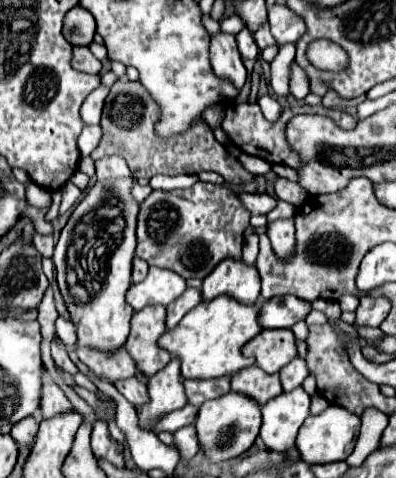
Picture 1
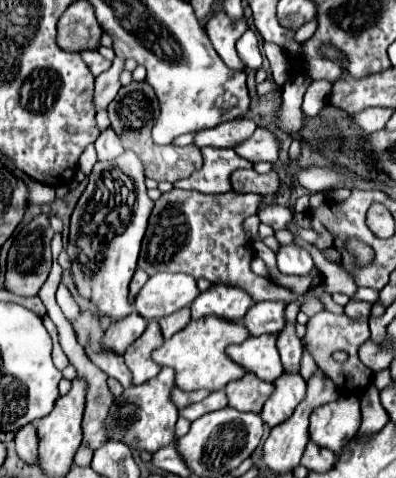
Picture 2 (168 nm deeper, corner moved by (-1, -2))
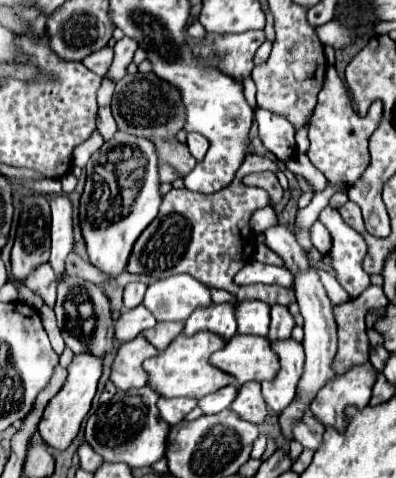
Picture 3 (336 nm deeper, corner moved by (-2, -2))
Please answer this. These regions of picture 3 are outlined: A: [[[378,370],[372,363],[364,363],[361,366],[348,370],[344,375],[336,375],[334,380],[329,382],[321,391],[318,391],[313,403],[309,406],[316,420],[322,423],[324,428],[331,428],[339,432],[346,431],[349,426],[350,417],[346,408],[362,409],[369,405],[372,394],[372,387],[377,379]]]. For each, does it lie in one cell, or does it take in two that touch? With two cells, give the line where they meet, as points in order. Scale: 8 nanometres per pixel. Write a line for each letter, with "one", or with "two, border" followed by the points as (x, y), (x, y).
A: one

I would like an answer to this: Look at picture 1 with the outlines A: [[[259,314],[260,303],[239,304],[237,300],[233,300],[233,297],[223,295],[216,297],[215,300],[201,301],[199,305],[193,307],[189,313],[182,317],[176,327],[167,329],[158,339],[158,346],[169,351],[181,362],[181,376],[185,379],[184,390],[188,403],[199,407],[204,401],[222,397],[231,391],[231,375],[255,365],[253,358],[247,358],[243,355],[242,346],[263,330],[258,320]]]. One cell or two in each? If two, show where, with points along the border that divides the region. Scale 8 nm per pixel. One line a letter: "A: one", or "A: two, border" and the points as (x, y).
A: two, border (230, 376), (222, 375), (210, 379), (190, 377), (185, 380)

